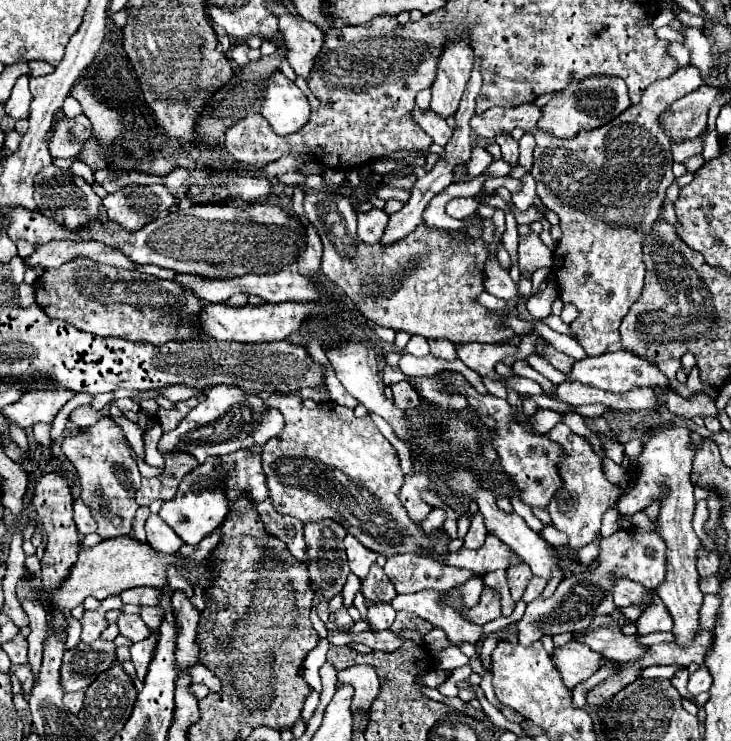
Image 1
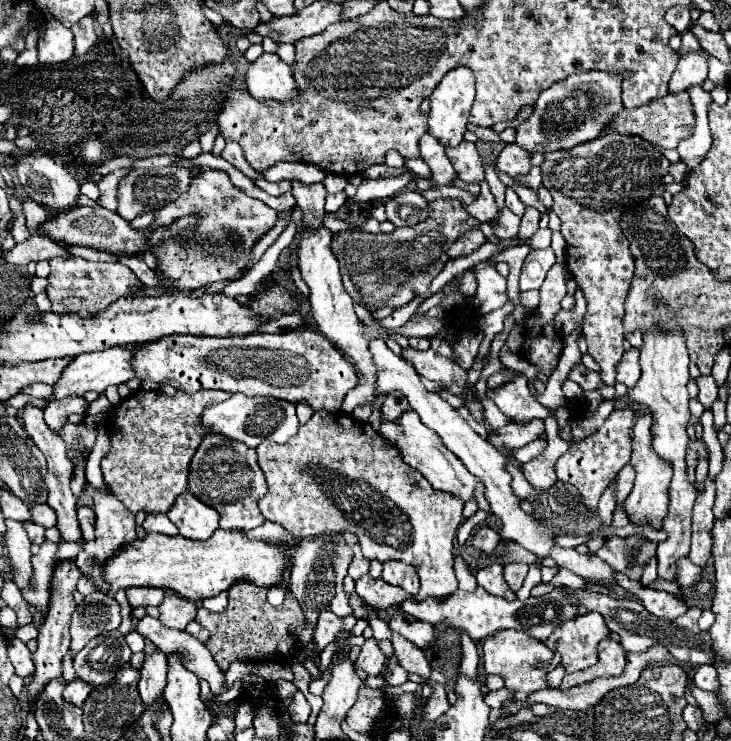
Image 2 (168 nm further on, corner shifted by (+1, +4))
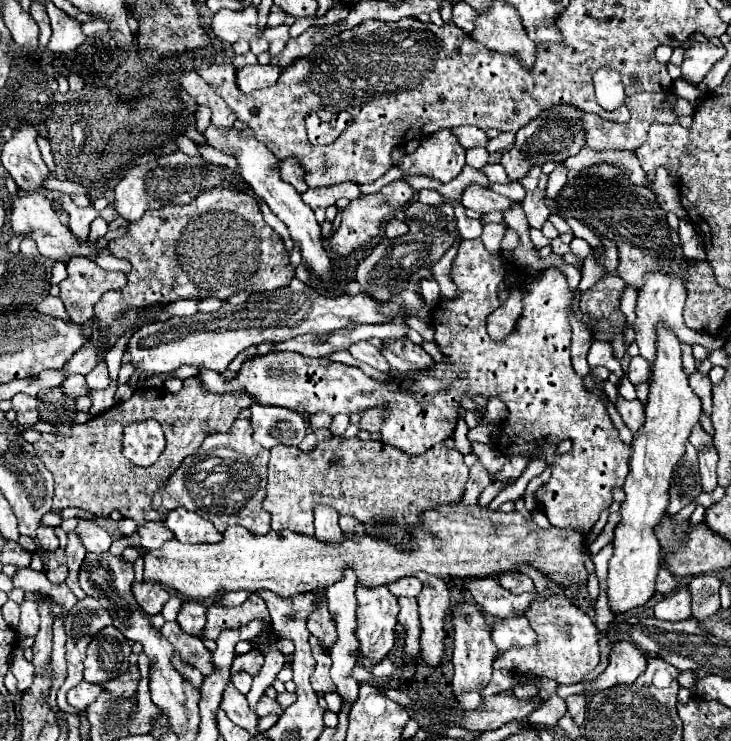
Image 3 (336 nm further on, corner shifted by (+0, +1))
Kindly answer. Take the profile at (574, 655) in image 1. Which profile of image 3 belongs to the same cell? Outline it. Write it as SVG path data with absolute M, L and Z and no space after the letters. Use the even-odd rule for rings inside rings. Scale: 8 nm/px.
M614 642L610 652L610 664L608 668L590 682L578 682L578 684L558 684L558 694L562 698L568 698L572 694L584 694L584 692L600 692L616 684L632 684L646 666L646 656L642 650L638 650L632 642Z

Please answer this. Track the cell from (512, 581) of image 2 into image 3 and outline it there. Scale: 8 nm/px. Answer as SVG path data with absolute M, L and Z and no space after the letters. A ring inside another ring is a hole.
M504 572L500 574L500 584L512 594L522 594L534 590L534 582L522 572Z

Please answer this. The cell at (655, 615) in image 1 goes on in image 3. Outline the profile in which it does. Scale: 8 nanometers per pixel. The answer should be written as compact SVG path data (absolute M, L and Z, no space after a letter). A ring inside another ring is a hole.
M682 586L674 594L660 600L654 606L654 616L658 620L670 620L670 622L690 618L690 594L688 594L688 588Z

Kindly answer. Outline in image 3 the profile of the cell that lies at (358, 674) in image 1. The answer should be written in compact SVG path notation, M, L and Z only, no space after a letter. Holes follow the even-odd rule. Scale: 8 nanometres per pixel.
M356 586L356 598L358 598L358 630L356 636L360 640L360 652L362 652L362 664L370 672L380 660L386 658L386 654L394 646L394 626L396 626L396 614L398 614L398 602L396 596L390 594L386 586L378 588L364 588Z

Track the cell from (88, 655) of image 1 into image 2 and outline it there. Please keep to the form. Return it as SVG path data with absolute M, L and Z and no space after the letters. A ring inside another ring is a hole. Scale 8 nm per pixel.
M115 629L107 631L107 635L97 635L91 639L83 651L77 653L73 665L77 671L77 679L91 685L105 685L115 677L115 671L129 663L131 649L125 643L125 635Z

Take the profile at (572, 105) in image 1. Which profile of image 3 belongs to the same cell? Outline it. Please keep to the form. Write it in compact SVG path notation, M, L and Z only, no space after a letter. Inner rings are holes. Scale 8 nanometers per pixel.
M558 104L558 106L552 106L552 108L544 110L538 118L534 118L526 126L522 126L516 132L514 148L508 150L500 160L500 164L508 172L510 180L512 182L520 180L520 176L524 176L532 166L542 166L548 160L560 162L560 160L564 160L568 156L578 154L586 144L586 138L584 138L586 130L584 130L582 116L584 116L584 110L578 110L576 106Z

